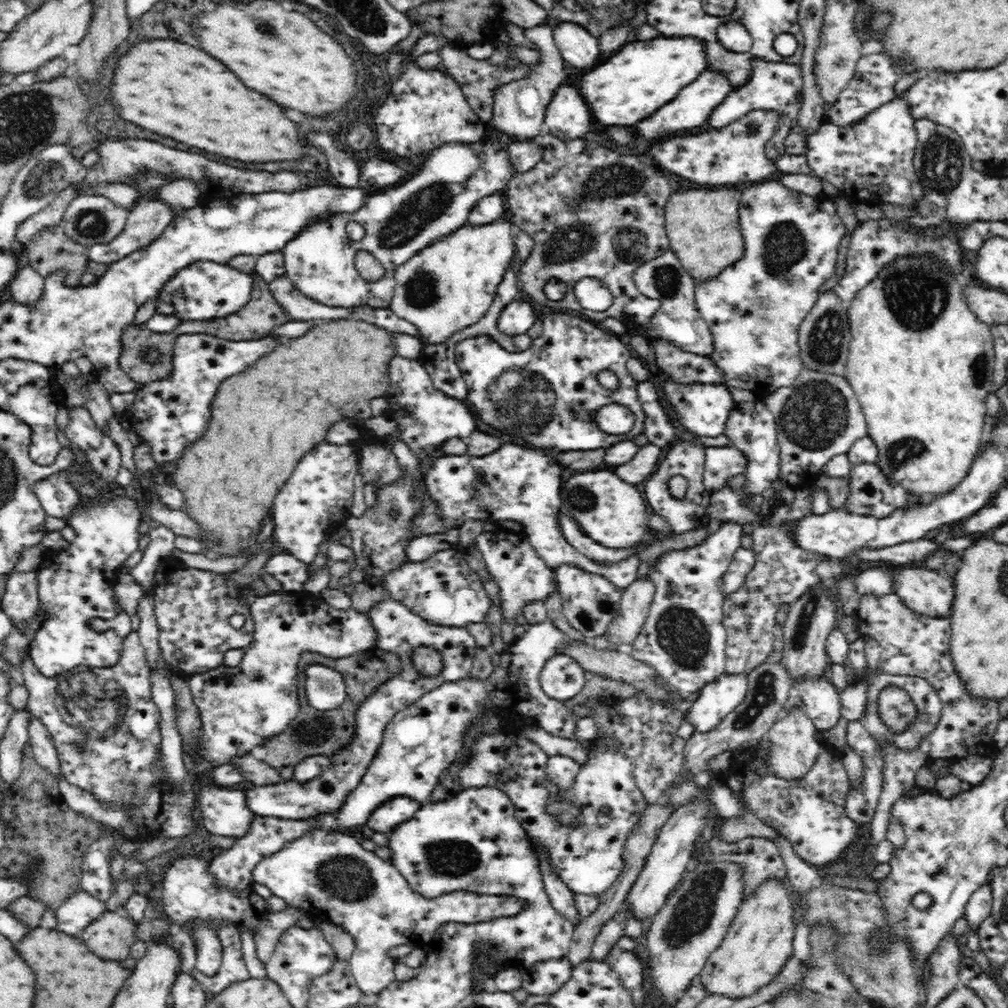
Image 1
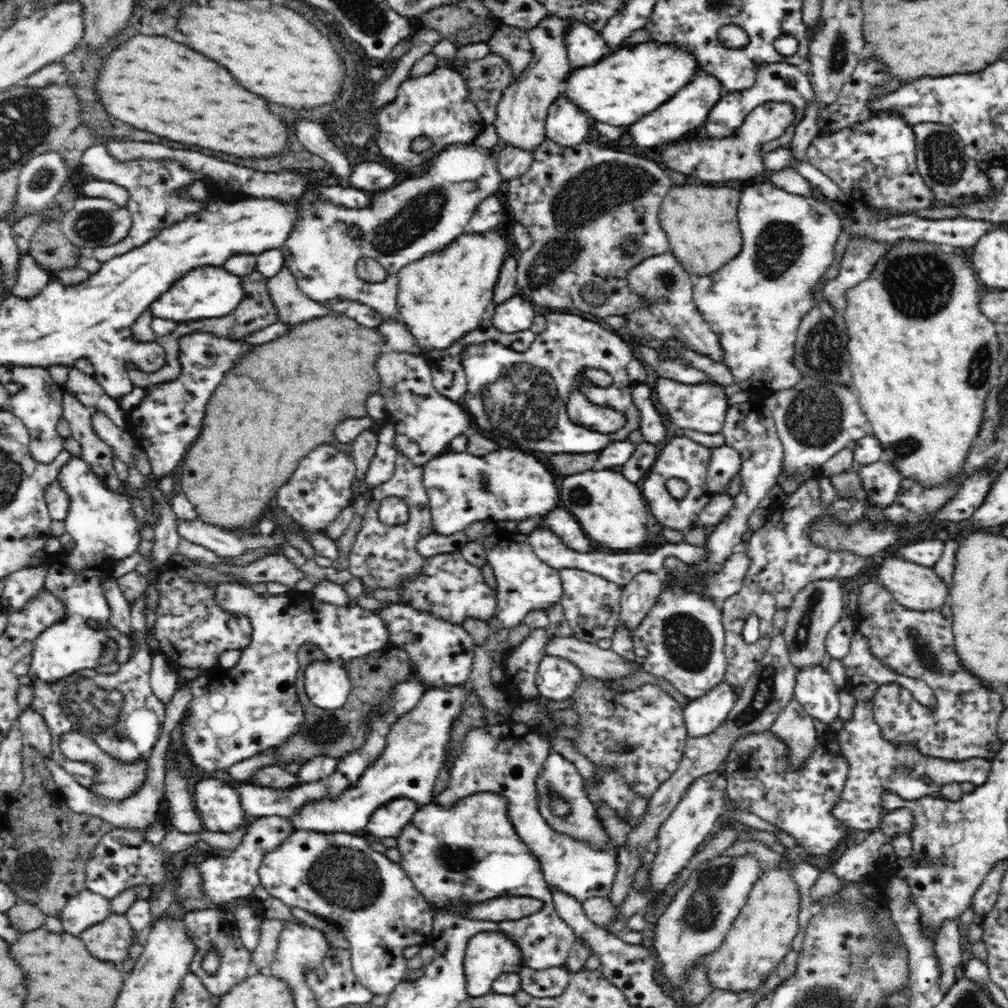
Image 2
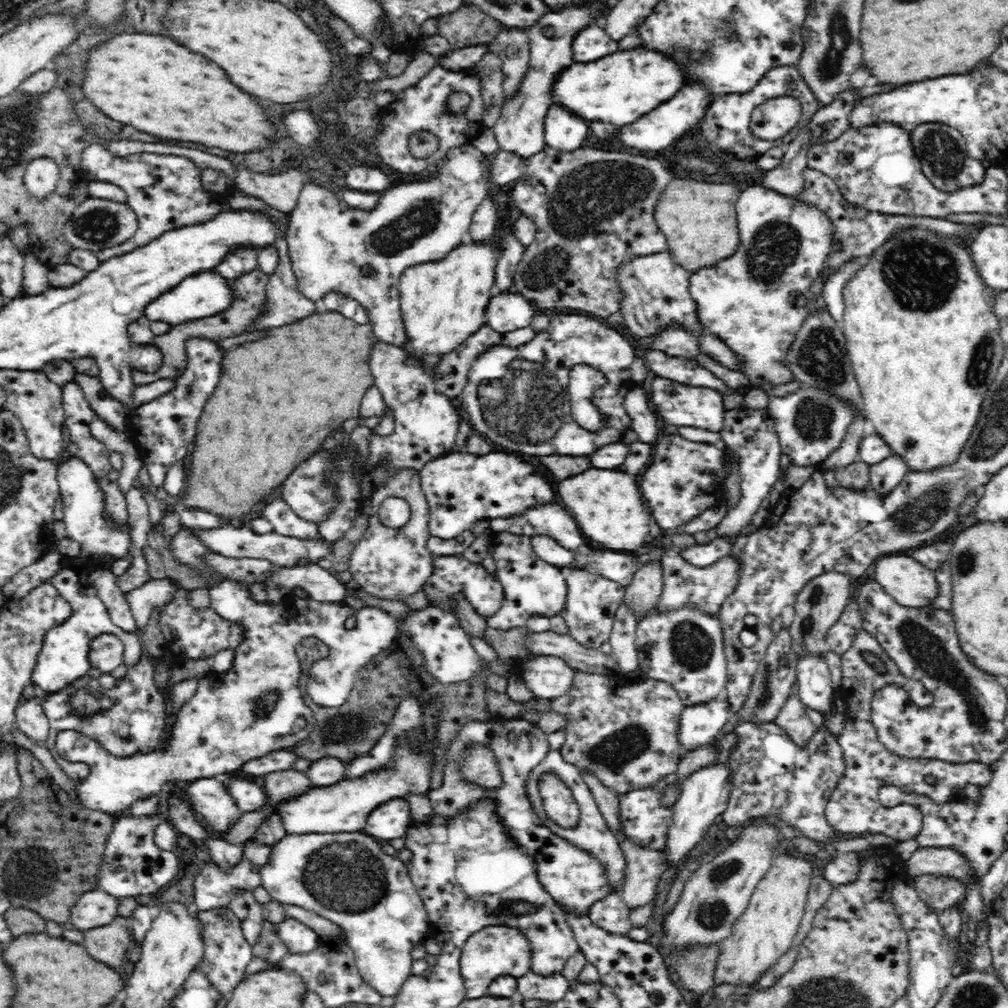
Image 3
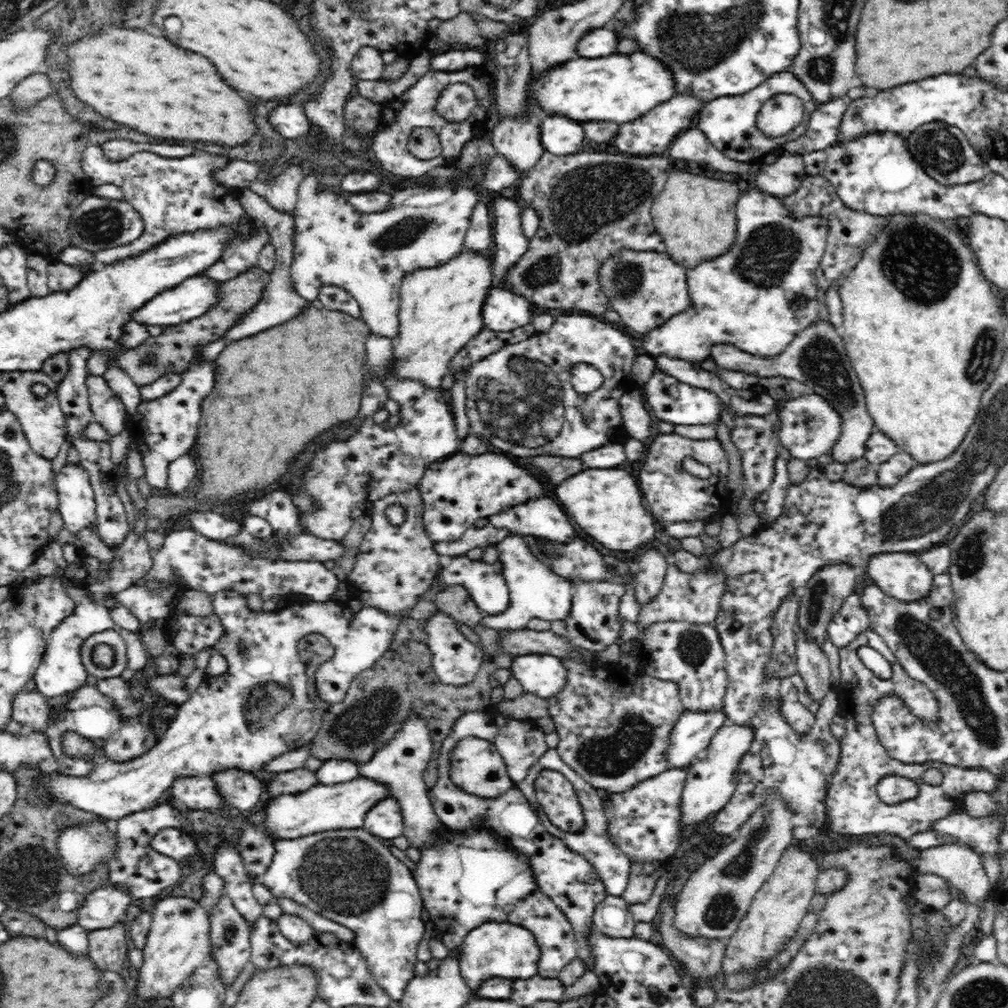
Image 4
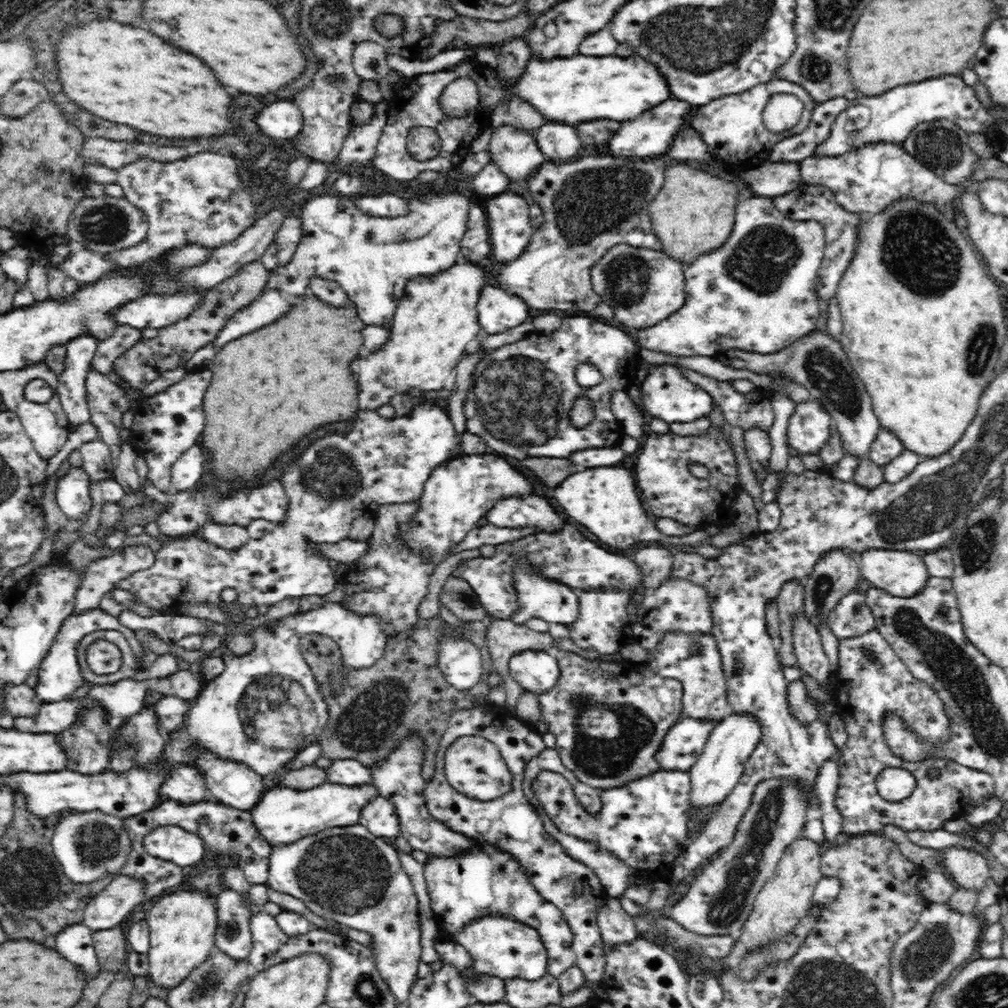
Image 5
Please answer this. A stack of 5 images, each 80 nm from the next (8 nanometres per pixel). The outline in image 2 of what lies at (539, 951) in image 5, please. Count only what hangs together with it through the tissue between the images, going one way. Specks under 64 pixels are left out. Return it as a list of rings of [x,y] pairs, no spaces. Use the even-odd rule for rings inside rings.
[[[481,932],[470,938],[464,957],[466,990],[470,997],[481,997],[491,992],[492,983],[502,973],[518,973],[521,964],[521,948],[501,932]]]

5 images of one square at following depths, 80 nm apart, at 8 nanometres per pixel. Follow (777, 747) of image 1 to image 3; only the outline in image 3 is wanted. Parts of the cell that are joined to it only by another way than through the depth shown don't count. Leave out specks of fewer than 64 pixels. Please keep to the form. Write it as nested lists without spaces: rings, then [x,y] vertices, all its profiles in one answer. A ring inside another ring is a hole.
[[[790,695],[782,705],[774,723],[798,746],[806,746],[816,727],[806,715],[806,707],[796,695]]]

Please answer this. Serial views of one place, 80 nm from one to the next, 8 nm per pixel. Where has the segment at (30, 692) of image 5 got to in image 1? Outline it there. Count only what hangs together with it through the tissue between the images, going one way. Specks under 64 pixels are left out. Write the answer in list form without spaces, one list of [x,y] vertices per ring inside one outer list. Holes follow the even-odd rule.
[[[36,717],[30,721],[27,729],[29,730],[29,742],[36,762],[59,782],[62,778],[59,754],[48,729]]]

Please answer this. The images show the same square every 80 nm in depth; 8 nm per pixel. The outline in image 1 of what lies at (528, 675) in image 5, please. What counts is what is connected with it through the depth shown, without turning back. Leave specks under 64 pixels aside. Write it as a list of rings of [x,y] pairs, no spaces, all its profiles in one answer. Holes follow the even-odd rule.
[[[563,652],[549,658],[539,674],[543,692],[560,701],[574,698],[587,679],[582,665]]]

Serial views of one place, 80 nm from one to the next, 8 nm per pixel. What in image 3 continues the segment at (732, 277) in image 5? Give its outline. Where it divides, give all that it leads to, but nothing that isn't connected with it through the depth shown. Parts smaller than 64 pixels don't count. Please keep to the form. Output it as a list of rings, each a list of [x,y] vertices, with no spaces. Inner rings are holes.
[[[760,184],[750,186],[740,194],[736,214],[740,228],[740,246],[736,254],[714,266],[690,272],[689,291],[696,304],[699,322],[735,353],[739,364],[737,372],[748,377],[746,387],[760,388],[768,382],[776,389],[779,385],[796,381],[786,365],[786,356],[814,308],[816,296],[811,293],[810,286],[821,275],[834,246],[835,226],[833,220],[815,204],[796,200]],[[668,326],[656,338],[656,344],[652,349],[661,351],[670,357],[684,357],[694,359],[700,353],[698,339],[685,327]]]

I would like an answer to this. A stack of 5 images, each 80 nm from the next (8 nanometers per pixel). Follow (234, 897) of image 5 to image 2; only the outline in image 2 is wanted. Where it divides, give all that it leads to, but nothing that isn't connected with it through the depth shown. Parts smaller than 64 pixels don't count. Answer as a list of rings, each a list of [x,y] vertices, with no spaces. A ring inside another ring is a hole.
[[[206,909],[196,912],[184,913],[182,918],[184,926],[186,926],[186,935],[189,936],[191,942],[196,946],[196,954],[192,958],[192,962],[188,964],[188,972],[194,973],[201,979],[202,983],[210,994],[221,996],[226,994],[234,984],[249,977],[249,969],[252,967],[248,950],[244,947],[239,936],[239,928],[235,915],[222,909]],[[216,947],[221,961],[219,969],[212,975],[205,974],[202,969],[202,958],[206,954],[207,949]]]

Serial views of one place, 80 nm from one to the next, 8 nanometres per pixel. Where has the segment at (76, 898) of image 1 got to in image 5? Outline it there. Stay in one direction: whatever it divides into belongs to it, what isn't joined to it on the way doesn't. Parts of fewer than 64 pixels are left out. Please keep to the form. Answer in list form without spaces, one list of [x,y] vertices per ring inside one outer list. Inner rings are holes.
[[[115,877],[102,892],[94,894],[84,910],[82,924],[91,931],[119,926],[147,899],[142,884],[134,878]]]

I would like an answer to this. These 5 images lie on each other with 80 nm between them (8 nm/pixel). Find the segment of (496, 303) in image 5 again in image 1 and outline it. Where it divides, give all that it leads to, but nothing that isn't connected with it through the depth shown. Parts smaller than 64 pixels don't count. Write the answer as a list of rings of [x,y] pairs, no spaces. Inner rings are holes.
[[[514,301],[502,310],[502,314],[498,318],[498,328],[503,334],[511,338],[526,335],[535,324],[536,319],[534,308],[529,303]]]

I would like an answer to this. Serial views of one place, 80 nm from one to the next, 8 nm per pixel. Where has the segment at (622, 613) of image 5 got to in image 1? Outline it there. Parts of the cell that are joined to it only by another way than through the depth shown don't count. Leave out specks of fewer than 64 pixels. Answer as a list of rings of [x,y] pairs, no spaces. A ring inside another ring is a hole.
[[[562,564],[553,569],[557,584],[557,592],[561,596],[563,614],[573,629],[587,638],[602,636],[609,629],[618,614],[623,595],[620,589],[601,574],[592,574],[574,564]]]

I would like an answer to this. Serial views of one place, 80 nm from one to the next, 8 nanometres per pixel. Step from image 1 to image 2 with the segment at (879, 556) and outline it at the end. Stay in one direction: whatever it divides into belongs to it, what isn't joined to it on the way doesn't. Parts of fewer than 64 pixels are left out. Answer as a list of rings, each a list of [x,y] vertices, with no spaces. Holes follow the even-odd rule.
[[[922,539],[910,542],[906,546],[896,546],[894,550],[887,550],[885,557],[896,557],[908,562],[918,563],[920,566],[933,567],[944,552],[944,542],[940,539]]]

